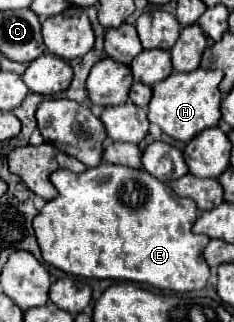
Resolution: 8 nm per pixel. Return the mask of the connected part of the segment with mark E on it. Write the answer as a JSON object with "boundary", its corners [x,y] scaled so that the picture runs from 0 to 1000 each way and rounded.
{"boundary":[[[466,506],[363,525],[355,537],[244,525],[218,537],[218,568],[252,606],[201,624],[141,680],[175,792],[209,823],[329,860],[517,866],[748,910],[868,898],[885,885],[893,829],[868,804],[868,773],[893,755],[893,736],[833,730],[816,717],[842,680],[842,637],[825,618],[739,606],[714,568],[688,568],[620,525],[560,525]]]}

